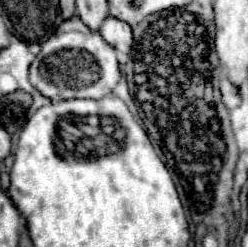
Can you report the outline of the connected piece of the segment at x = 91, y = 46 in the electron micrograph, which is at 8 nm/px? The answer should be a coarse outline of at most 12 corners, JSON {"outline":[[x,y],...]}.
{"outline":[[78,16],[42,44],[30,82],[50,100],[104,98],[116,50]]}

